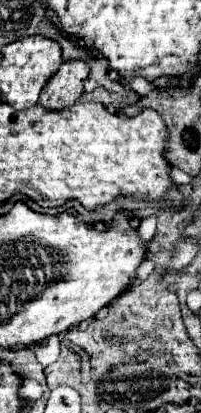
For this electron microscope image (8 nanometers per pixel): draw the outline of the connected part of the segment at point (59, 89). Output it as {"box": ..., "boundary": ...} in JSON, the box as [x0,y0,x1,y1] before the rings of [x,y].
{"box":[38,60,88,110],"boundary":[[[82,60],[64,62],[42,90],[38,104],[48,110],[64,110],[76,104],[76,100],[84,92],[84,80],[88,78],[88,70],[88,64]]]}

